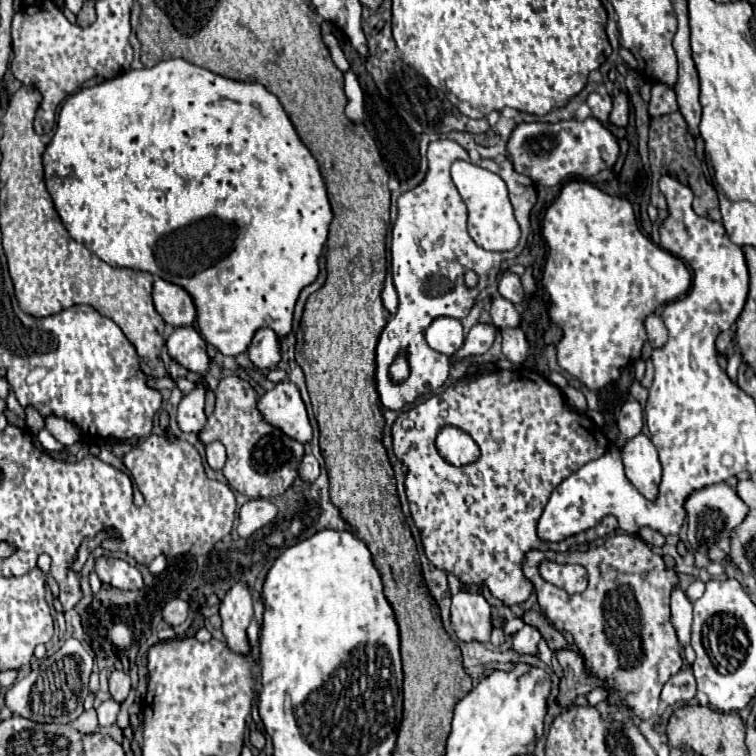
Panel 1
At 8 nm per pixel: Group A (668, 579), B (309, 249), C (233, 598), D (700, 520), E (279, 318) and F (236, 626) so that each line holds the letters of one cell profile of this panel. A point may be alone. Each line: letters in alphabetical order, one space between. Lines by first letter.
A
B E
C F
D

